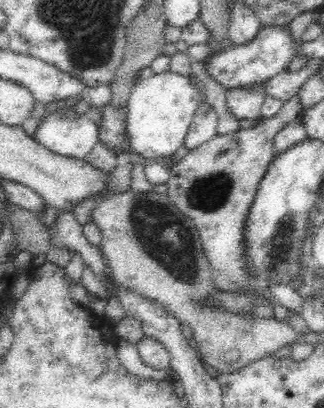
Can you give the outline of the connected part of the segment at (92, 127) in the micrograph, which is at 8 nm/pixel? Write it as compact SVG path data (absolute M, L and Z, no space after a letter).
M74 106L46 111L33 138L56 155L86 158L98 141L98 125L89 113L76 113Z

